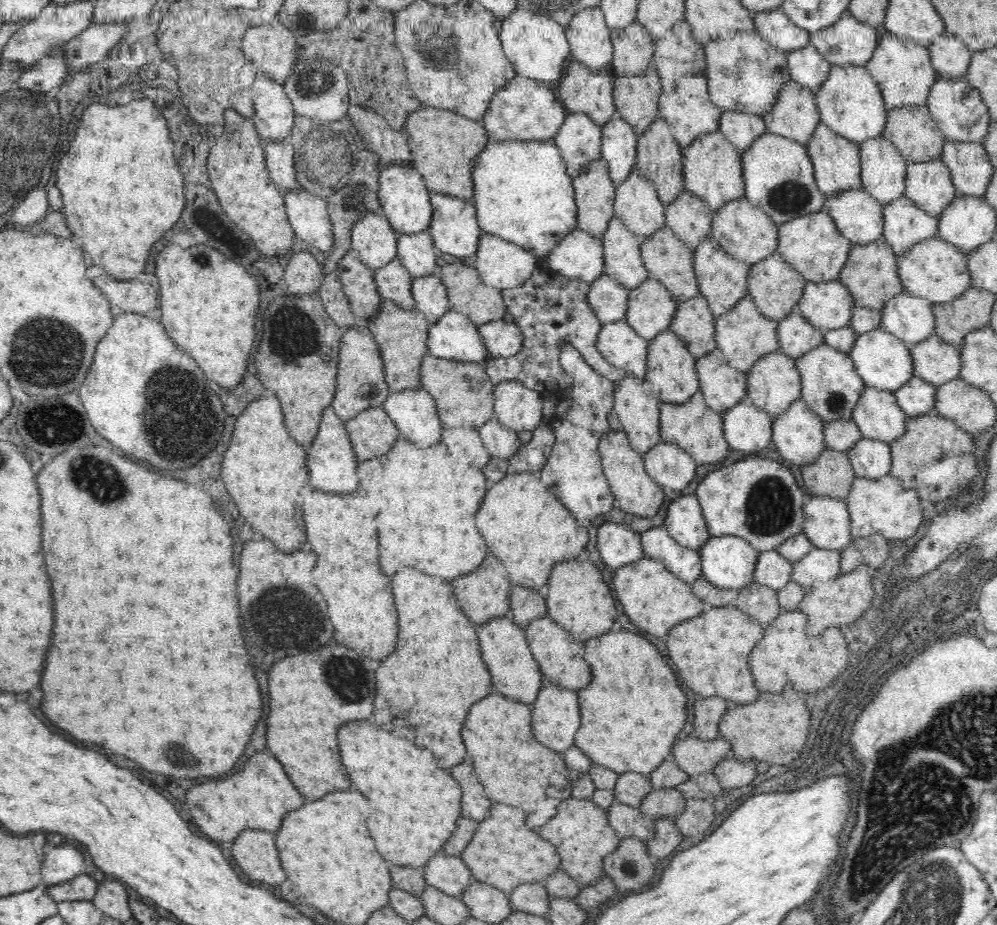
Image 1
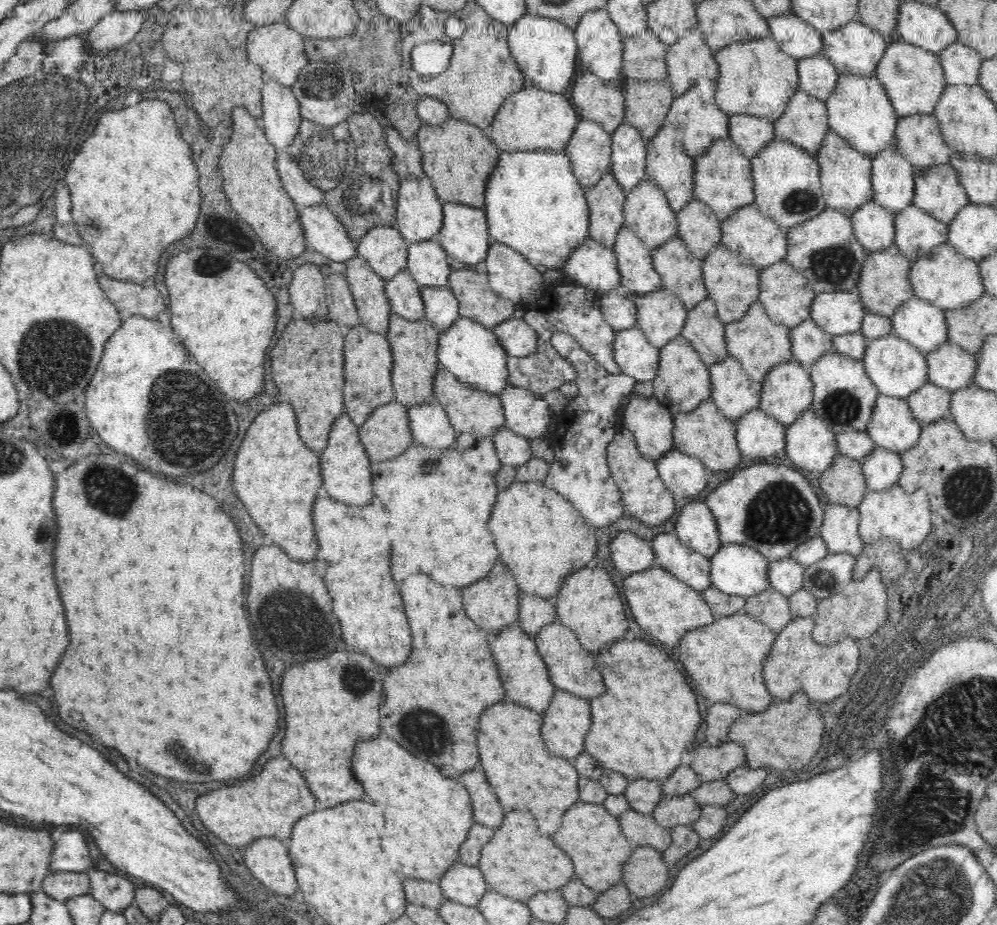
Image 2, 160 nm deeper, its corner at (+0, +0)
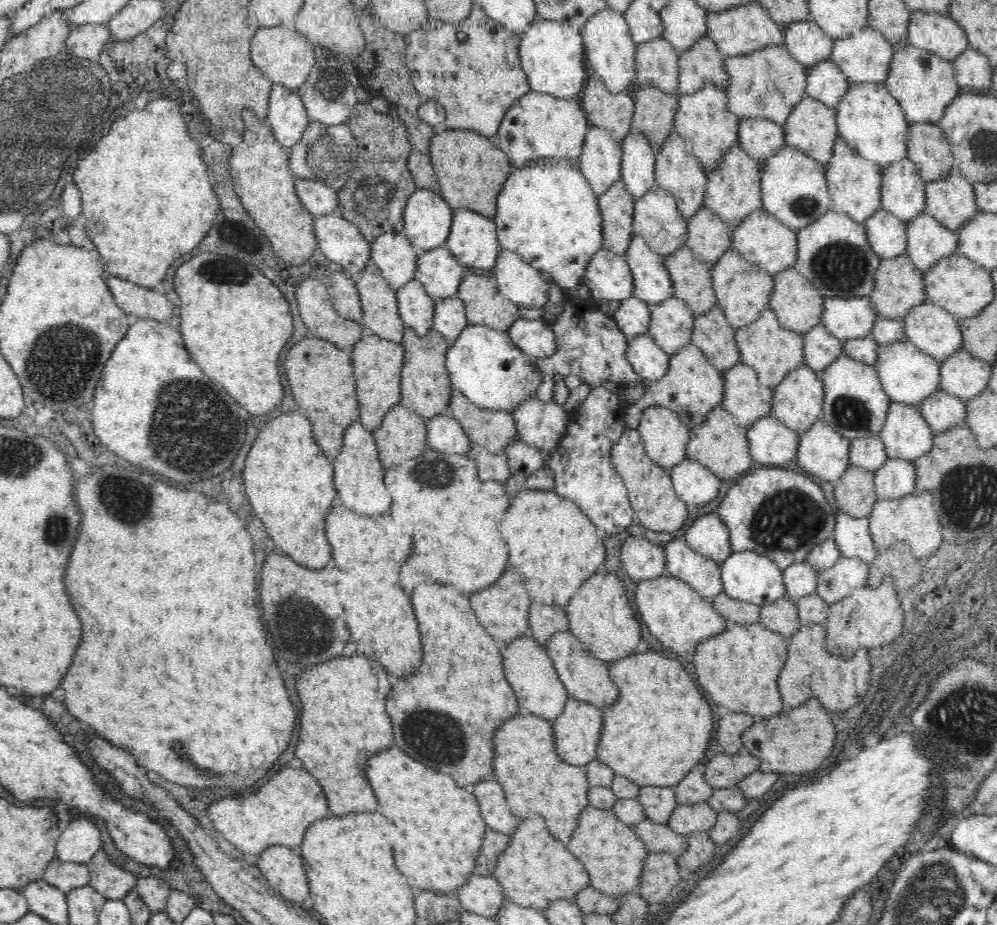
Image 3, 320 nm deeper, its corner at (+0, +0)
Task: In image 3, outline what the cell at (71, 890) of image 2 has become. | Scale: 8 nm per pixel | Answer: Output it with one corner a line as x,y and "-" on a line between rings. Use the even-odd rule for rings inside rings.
56,858
48,864
43,874
46,884
57,888
65,895
76,888
88,886
90,873
86,864
61,864

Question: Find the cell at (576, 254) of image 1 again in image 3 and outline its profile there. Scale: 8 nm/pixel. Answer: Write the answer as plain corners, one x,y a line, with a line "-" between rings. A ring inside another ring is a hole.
603,247
596,250
596,254
587,262
581,282
588,286
591,297
596,300
621,302
624,299
632,298
633,278
625,256
615,254

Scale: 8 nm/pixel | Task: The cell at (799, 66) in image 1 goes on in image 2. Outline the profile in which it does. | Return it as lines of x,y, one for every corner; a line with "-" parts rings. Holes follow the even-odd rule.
820,53
797,59
797,84
820,101
828,98
840,72
828,57

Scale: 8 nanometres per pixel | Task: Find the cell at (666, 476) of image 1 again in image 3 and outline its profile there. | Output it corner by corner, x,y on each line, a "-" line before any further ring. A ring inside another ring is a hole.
684,458
682,462
678,462
676,466
668,469
670,482
674,486
674,493
687,506
688,513
690,508
698,508
704,506
716,498
720,488
721,478
714,473
709,472
700,462
695,459

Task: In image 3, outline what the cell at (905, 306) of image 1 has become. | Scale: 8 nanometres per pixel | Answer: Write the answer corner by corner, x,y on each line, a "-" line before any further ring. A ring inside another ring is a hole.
927,301
911,306
903,316
902,323
904,338
939,362
956,349
962,348
958,319
941,306
930,304

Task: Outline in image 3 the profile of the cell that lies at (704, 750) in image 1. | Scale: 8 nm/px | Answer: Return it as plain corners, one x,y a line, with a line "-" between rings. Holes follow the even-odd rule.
744,749
730,755
719,751
704,764
705,779
714,789
734,786
741,778
758,770
759,764
759,758

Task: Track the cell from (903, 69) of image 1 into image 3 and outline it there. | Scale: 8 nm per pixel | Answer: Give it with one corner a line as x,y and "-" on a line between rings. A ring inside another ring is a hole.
911,45
900,48
892,55
884,81
889,93
902,109
908,124
912,122
938,124
945,106
948,106
960,90
953,77
951,61

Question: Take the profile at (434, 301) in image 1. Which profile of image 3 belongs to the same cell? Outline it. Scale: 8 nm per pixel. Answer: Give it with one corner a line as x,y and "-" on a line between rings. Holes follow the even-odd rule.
457,296
433,299
431,328
436,329
449,343
460,334
467,324
465,306

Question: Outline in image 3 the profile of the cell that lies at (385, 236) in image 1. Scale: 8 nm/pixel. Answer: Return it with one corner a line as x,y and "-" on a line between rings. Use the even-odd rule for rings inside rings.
401,232
380,233
375,239
369,240
369,260
380,269
381,275
388,281
392,290
414,279
418,252
419,250

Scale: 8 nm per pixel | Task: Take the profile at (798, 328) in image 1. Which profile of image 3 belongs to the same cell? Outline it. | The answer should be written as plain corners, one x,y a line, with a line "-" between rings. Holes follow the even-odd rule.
821,324
801,333
801,352
804,366
821,371
828,366
842,350
843,341
830,334

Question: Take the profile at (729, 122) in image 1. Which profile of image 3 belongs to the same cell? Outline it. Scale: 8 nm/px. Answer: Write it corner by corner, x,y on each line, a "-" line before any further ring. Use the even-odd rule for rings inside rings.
740,119
737,144
748,156
763,163
785,144
782,125
765,119

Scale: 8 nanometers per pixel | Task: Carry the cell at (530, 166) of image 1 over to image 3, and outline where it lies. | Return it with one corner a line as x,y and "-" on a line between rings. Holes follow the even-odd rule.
556,157
534,159
523,167
510,166
496,195
492,219
501,249
518,254
536,270
548,272
558,288
581,284
585,266
601,246
601,214
597,195
577,167
577,161

